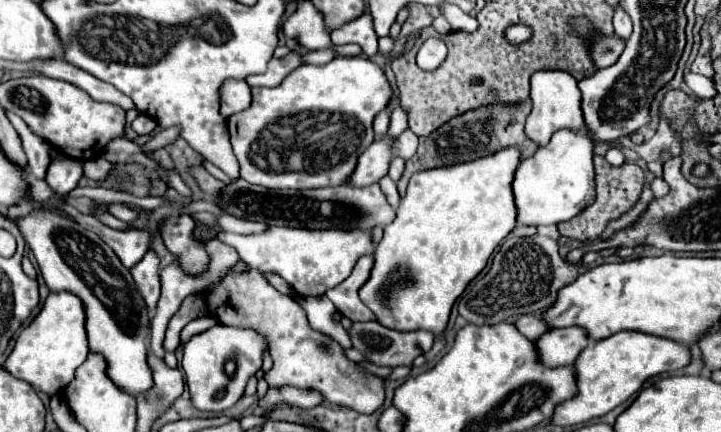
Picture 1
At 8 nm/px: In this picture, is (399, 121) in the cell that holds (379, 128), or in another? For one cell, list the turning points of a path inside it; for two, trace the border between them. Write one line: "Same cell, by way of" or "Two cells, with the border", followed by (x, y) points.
Two cells, with the border (387, 135), (391, 118), (390, 112)

